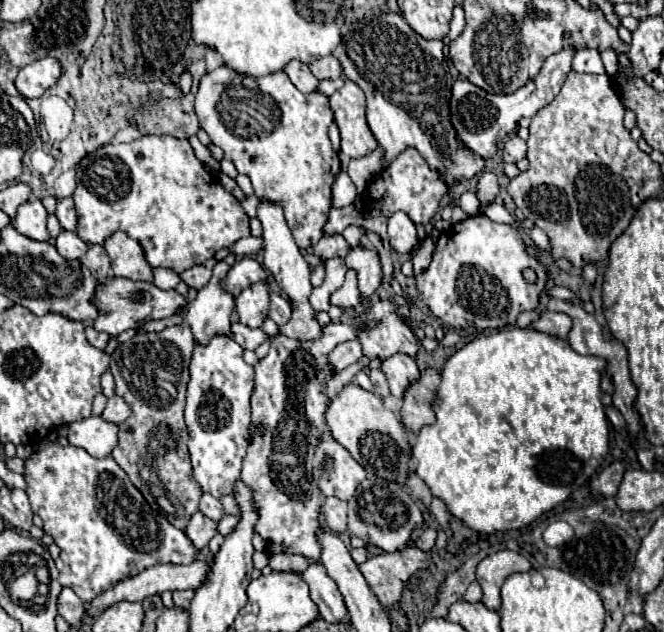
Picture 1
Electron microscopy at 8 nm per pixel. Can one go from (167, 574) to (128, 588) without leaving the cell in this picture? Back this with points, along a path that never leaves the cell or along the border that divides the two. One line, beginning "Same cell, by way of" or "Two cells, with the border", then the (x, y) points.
Same cell, by way of (147, 578)

